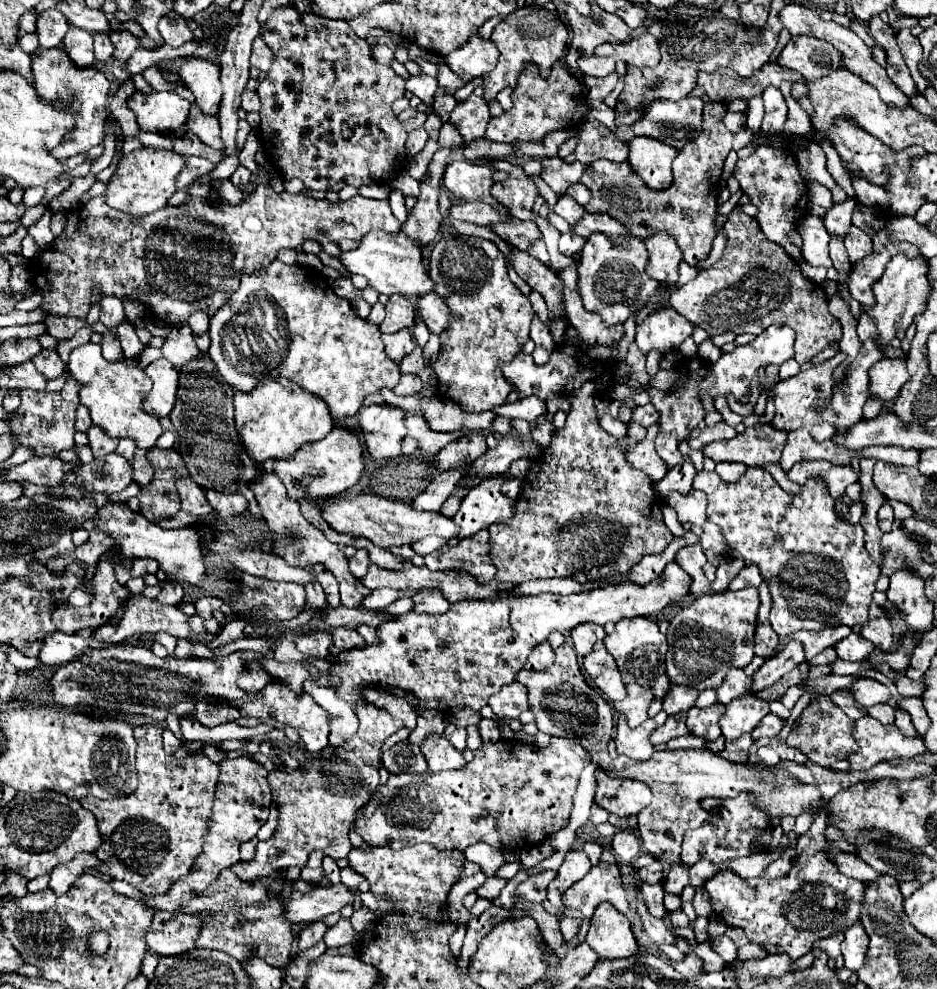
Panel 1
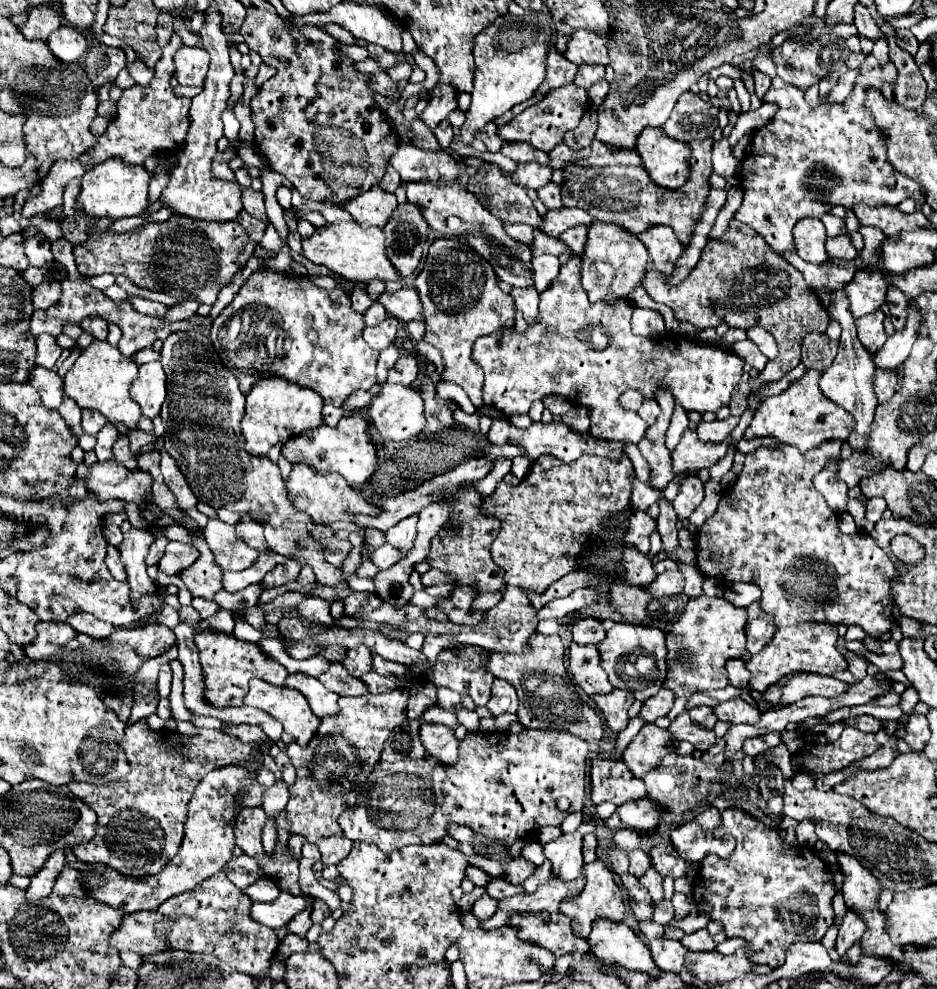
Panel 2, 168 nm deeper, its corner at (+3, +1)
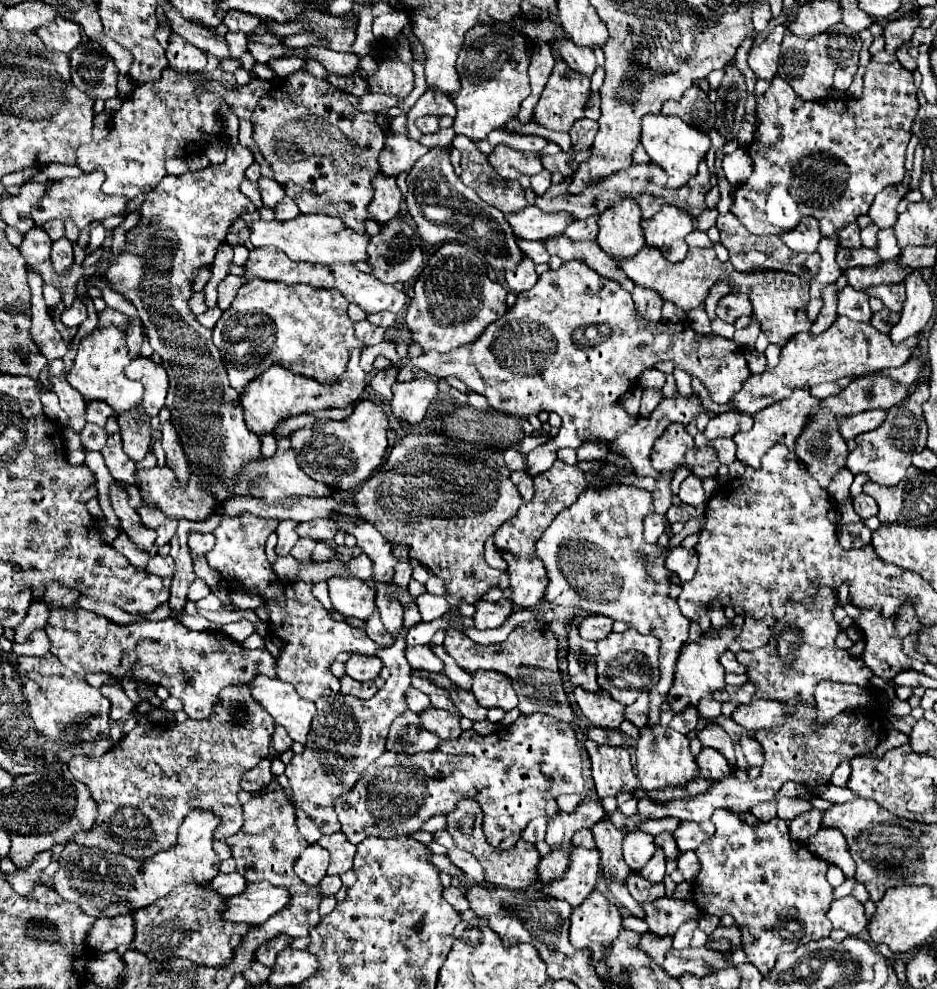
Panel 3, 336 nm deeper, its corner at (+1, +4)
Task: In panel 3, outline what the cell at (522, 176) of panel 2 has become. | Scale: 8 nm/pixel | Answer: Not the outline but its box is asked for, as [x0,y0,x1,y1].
[488,145,544,179]

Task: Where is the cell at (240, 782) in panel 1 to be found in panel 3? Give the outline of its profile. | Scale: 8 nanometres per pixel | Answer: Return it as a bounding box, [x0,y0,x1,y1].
[52,809,220,919]

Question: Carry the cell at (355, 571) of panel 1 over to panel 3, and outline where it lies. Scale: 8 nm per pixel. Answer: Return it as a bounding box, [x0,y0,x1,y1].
[296,519,336,541]

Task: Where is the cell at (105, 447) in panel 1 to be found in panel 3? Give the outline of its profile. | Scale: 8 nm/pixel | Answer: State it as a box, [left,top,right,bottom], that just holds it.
[102,435,136,485]

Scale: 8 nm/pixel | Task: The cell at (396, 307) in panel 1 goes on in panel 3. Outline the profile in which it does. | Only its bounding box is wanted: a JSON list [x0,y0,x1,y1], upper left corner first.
[354,321,384,345]

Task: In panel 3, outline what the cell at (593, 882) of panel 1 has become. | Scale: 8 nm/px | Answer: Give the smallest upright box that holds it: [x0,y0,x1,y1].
[570,891,622,965]

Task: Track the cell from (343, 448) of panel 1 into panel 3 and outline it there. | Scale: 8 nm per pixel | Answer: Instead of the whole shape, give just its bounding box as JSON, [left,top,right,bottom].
[290,399,388,491]

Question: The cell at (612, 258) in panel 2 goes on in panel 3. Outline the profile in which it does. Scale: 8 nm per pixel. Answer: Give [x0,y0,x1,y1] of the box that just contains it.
[598,199,644,257]

